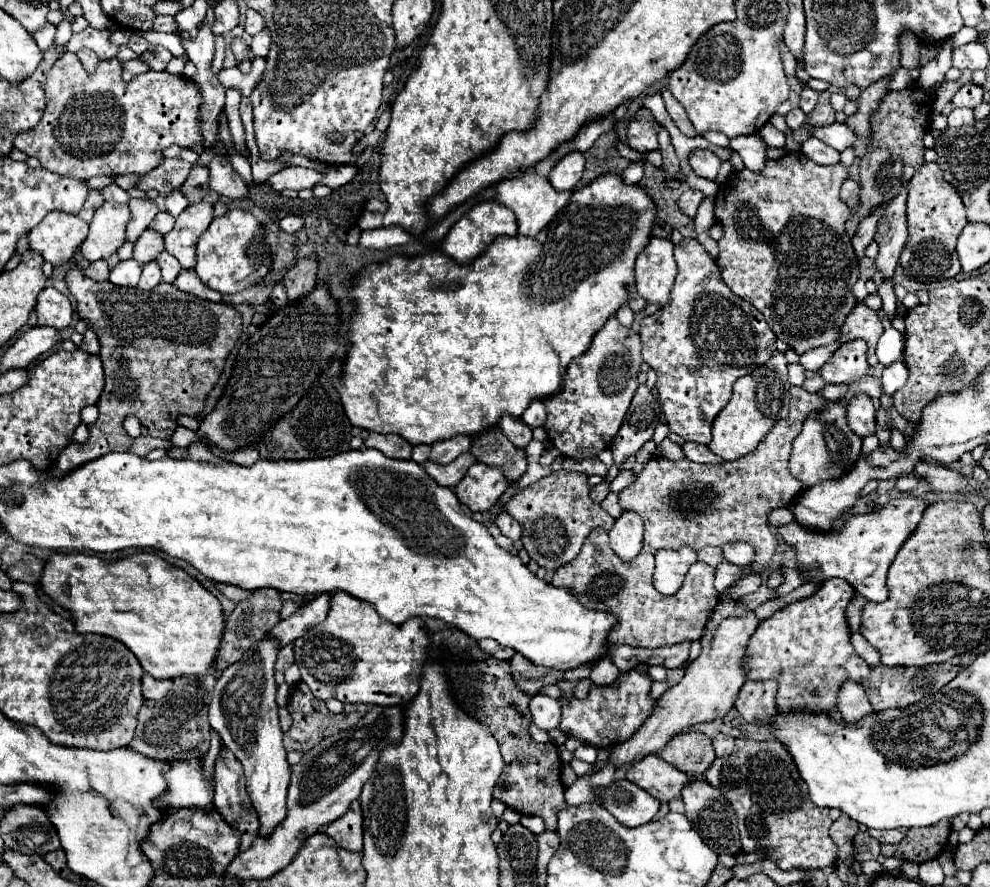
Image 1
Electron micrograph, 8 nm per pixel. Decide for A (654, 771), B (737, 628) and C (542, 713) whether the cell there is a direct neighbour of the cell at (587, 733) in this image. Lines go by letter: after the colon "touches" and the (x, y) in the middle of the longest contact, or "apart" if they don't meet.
A: apart
B: touches (636, 729)
C: touches (560, 712)

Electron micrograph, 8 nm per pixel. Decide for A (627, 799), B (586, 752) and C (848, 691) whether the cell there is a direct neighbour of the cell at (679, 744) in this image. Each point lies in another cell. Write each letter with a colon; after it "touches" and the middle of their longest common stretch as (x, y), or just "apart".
A: apart
B: apart
C: apart

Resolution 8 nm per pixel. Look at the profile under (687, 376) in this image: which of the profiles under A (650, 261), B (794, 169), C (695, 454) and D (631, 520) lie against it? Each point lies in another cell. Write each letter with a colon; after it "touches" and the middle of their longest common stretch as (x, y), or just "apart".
A: touches (674, 279)
B: touches (738, 295)
C: touches (697, 442)
D: apart

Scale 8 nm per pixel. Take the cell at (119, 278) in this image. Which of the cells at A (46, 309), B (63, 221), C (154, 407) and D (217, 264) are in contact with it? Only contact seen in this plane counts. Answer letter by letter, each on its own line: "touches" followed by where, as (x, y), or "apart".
A: apart
B: apart
C: touches (121, 285)
D: apart

